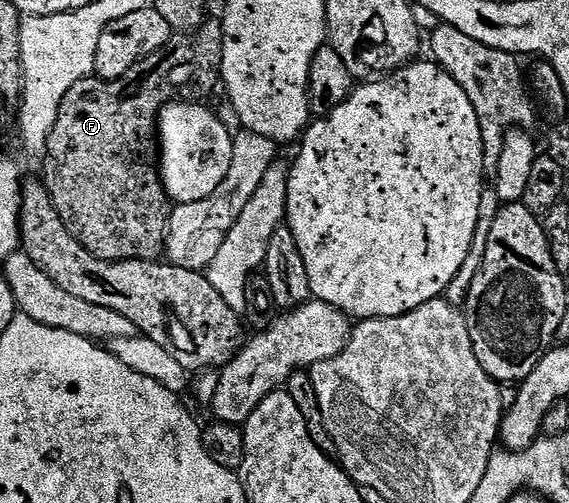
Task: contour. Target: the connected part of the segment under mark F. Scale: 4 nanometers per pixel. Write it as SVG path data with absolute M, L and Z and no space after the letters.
M208 18L206 22L200 24L198 30L190 33L172 34L170 41L157 53L145 57L129 73L125 73L116 79L101 79L98 77L88 77L77 81L69 93L65 93L65 101L61 101L61 109L57 113L57 125L53 125L53 133L49 133L47 150L42 156L43 175L42 182L47 184L47 192L69 233L81 244L93 257L104 259L105 261L129 261L130 259L158 260L164 254L167 242L167 221L169 218L169 200L167 191L163 188L163 178L159 175L159 140L157 138L157 128L159 125L159 112L172 102L174 91L180 91L182 98L187 101L203 101L206 95L214 87L218 88L221 83L221 72L223 70L223 25L218 18Z

